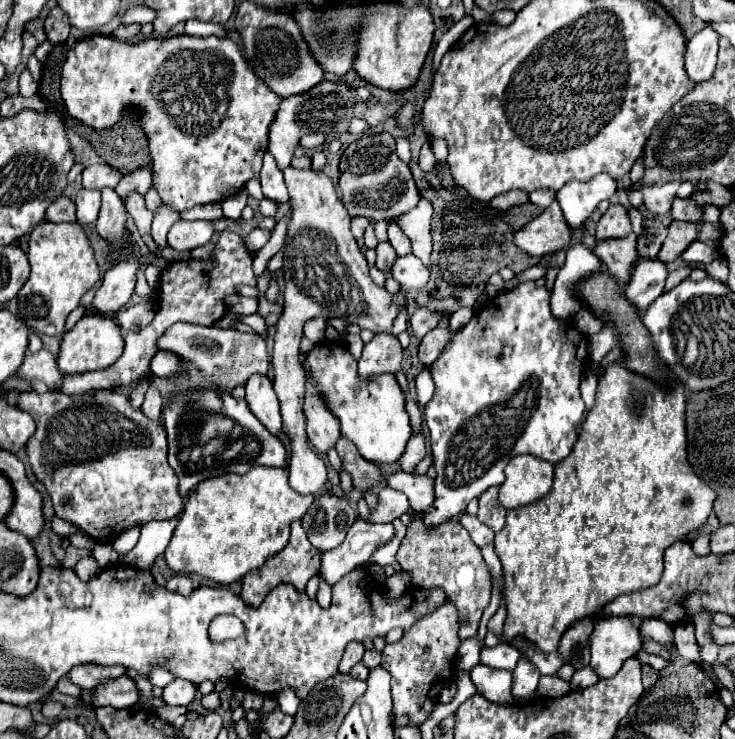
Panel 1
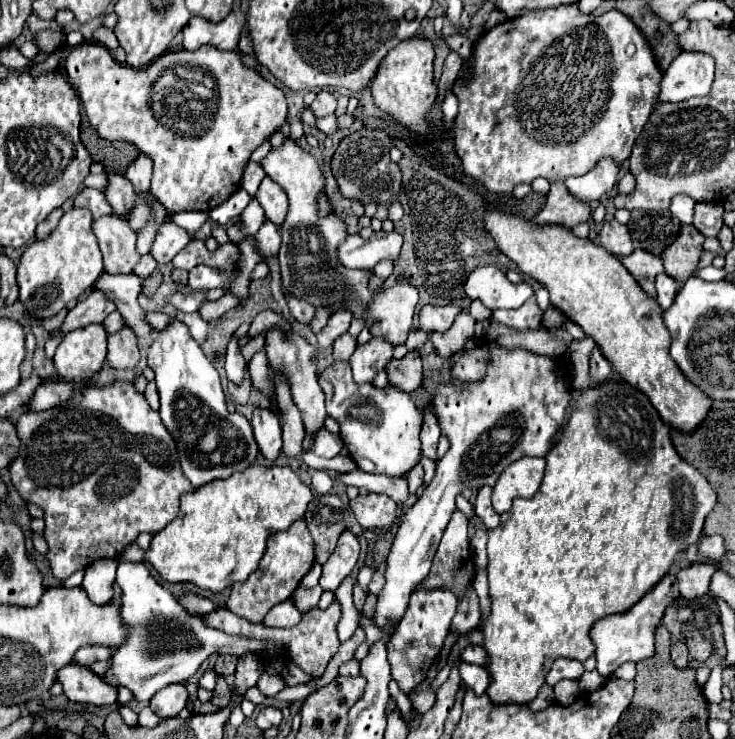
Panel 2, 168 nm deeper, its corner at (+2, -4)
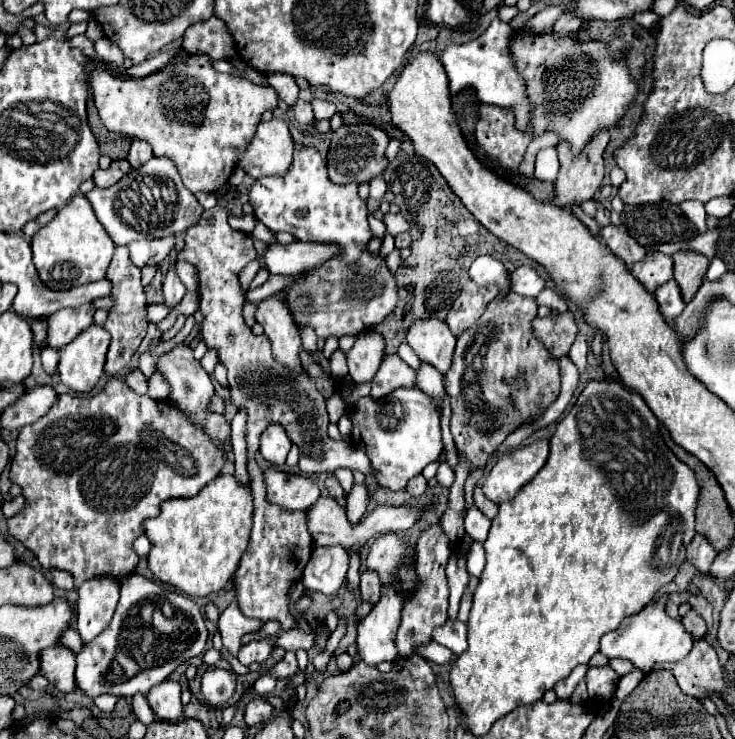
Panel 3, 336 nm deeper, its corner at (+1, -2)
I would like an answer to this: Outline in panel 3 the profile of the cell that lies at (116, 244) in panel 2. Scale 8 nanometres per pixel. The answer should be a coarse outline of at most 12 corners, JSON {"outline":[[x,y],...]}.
{"outline":[[117,246],[105,372],[121,374],[147,334],[141,270]]}

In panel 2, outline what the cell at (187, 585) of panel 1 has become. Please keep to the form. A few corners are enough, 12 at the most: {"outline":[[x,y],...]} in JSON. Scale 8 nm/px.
{"outline":[[198,594],[178,596],[178,604],[190,614],[206,614],[216,604]]}

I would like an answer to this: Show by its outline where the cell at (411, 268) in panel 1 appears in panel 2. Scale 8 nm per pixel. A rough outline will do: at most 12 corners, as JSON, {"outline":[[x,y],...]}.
{"outline":[[374,232],[368,240],[350,234],[338,258],[346,268],[372,270],[398,264],[402,236]]}

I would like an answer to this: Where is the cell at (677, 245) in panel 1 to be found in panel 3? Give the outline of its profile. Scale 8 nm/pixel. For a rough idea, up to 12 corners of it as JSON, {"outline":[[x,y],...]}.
{"outline":[[681,250],[673,254],[675,282],[683,302],[691,302],[709,260]]}

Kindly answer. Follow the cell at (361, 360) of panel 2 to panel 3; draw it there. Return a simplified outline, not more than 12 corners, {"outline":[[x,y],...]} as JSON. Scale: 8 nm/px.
{"outline":[[357,336],[345,356],[355,384],[371,382],[383,360],[383,336]]}

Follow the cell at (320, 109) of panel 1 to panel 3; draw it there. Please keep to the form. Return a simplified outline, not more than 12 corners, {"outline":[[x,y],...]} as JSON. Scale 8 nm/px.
{"outline":[[313,98],[317,120],[329,120],[335,114],[335,104]]}

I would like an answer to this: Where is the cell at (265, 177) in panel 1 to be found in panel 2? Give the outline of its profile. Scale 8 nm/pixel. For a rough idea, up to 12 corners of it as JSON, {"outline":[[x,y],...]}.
{"outline":[[264,176],[256,200],[274,224],[288,212],[284,190]]}

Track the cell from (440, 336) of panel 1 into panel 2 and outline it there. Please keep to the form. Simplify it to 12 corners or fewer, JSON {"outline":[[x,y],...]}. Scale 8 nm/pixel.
{"outline":[[422,358],[390,360],[392,386],[410,394],[422,382]]}

